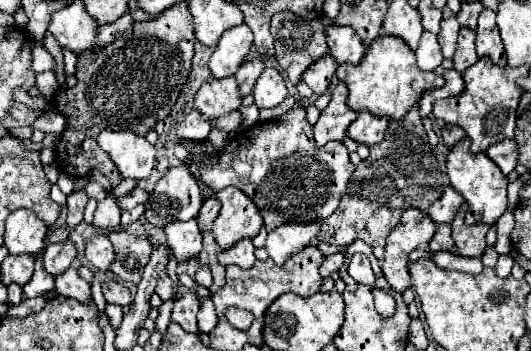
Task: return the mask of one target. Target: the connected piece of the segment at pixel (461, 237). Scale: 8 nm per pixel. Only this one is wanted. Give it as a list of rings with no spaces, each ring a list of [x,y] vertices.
[[[461,205],[459,213],[455,215],[453,225],[453,239],[455,239],[455,249],[463,257],[481,257],[487,243],[485,243],[485,233],[489,225],[465,225],[465,214],[468,205]]]

